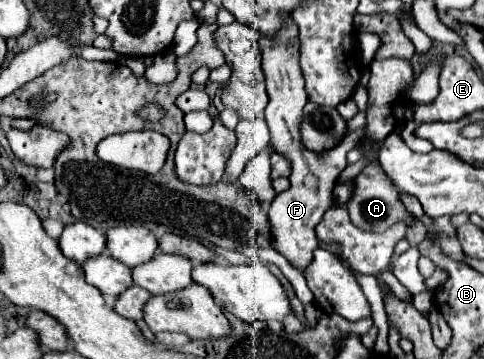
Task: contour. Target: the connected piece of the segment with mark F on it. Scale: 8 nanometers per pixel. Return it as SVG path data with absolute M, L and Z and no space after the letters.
M289 20L275 40L279 44L263 52L263 70L267 76L267 92L269 92L265 122L271 130L271 148L291 162L291 176L289 176L291 188L275 196L275 200L269 206L269 220L271 220L275 250L283 254L293 266L305 270L313 260L313 250L317 248L315 226L323 218L325 210L333 206L335 180L347 166L345 162L347 152L355 148L359 138L365 136L365 126L347 134L341 146L335 148L333 152L327 152L323 156L309 152L301 142L301 114L303 106L307 104L307 94L303 88L303 74L299 68L299 42L297 42L295 22Z

